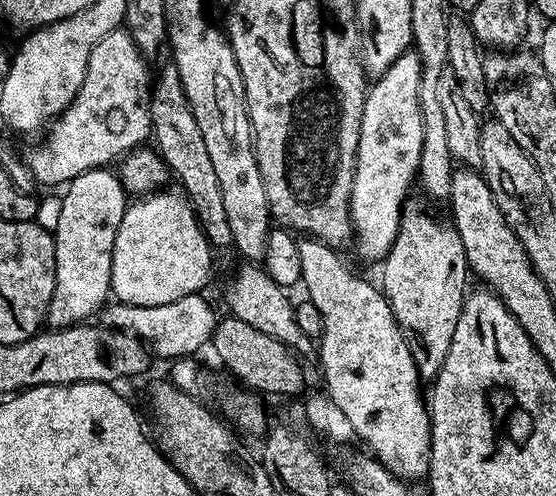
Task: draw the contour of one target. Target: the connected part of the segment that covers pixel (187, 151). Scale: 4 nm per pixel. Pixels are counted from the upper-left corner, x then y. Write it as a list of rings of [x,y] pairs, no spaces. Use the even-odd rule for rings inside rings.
[[[166,62],[157,78],[153,79],[149,100],[151,102],[151,122],[155,149],[160,153],[169,171],[182,182],[181,189],[192,204],[199,224],[204,230],[204,236],[213,249],[226,250],[232,248],[233,235],[226,217],[226,208],[222,201],[218,178],[211,163],[210,154],[203,144],[202,134],[199,133],[198,122],[186,102],[186,94],[182,89],[181,78],[176,65]]]

